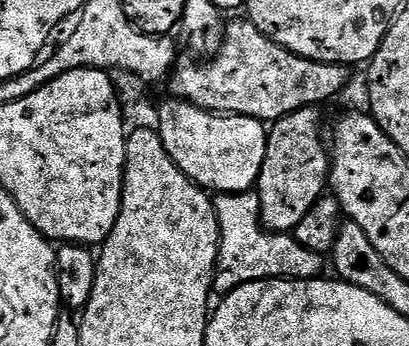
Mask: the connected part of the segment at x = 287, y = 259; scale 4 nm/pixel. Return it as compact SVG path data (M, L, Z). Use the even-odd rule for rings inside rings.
M258 191L221 192L214 197L213 203L215 206L215 217L219 223L219 253L215 263L215 283L213 285L213 292L216 297L222 298L235 288L239 288L249 282L257 282L258 280L277 280L280 278L313 280L324 275L324 253L315 252L312 248L305 247L301 242L295 240L294 235L286 232L268 232L263 227Z

